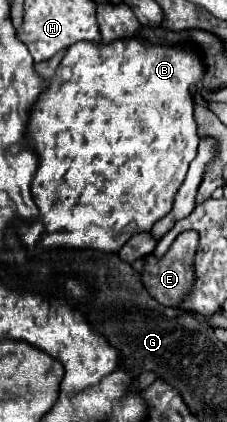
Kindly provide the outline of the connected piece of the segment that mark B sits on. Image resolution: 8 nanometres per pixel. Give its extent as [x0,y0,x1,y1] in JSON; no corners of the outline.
[17,37,203,257]

